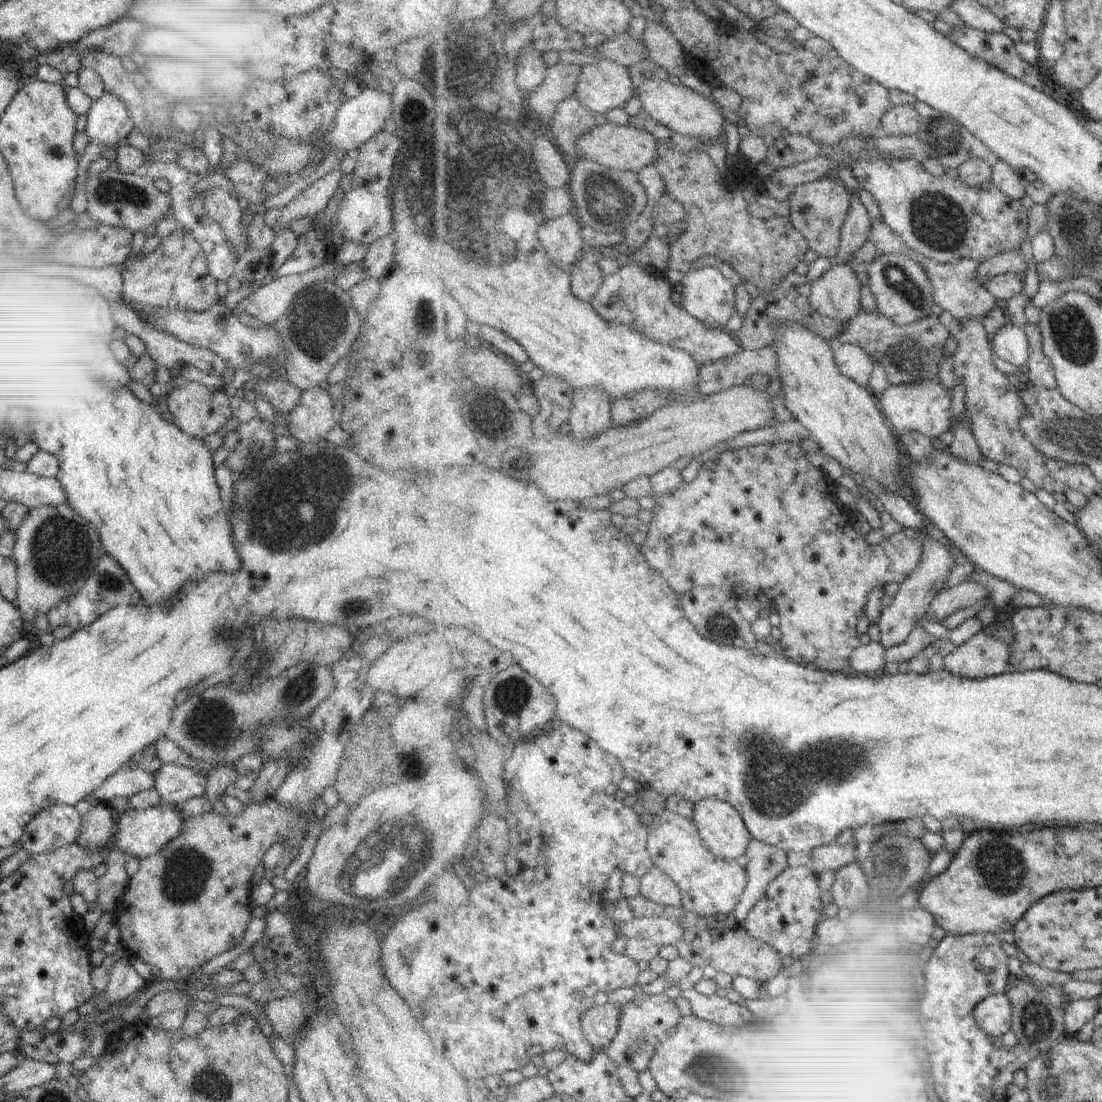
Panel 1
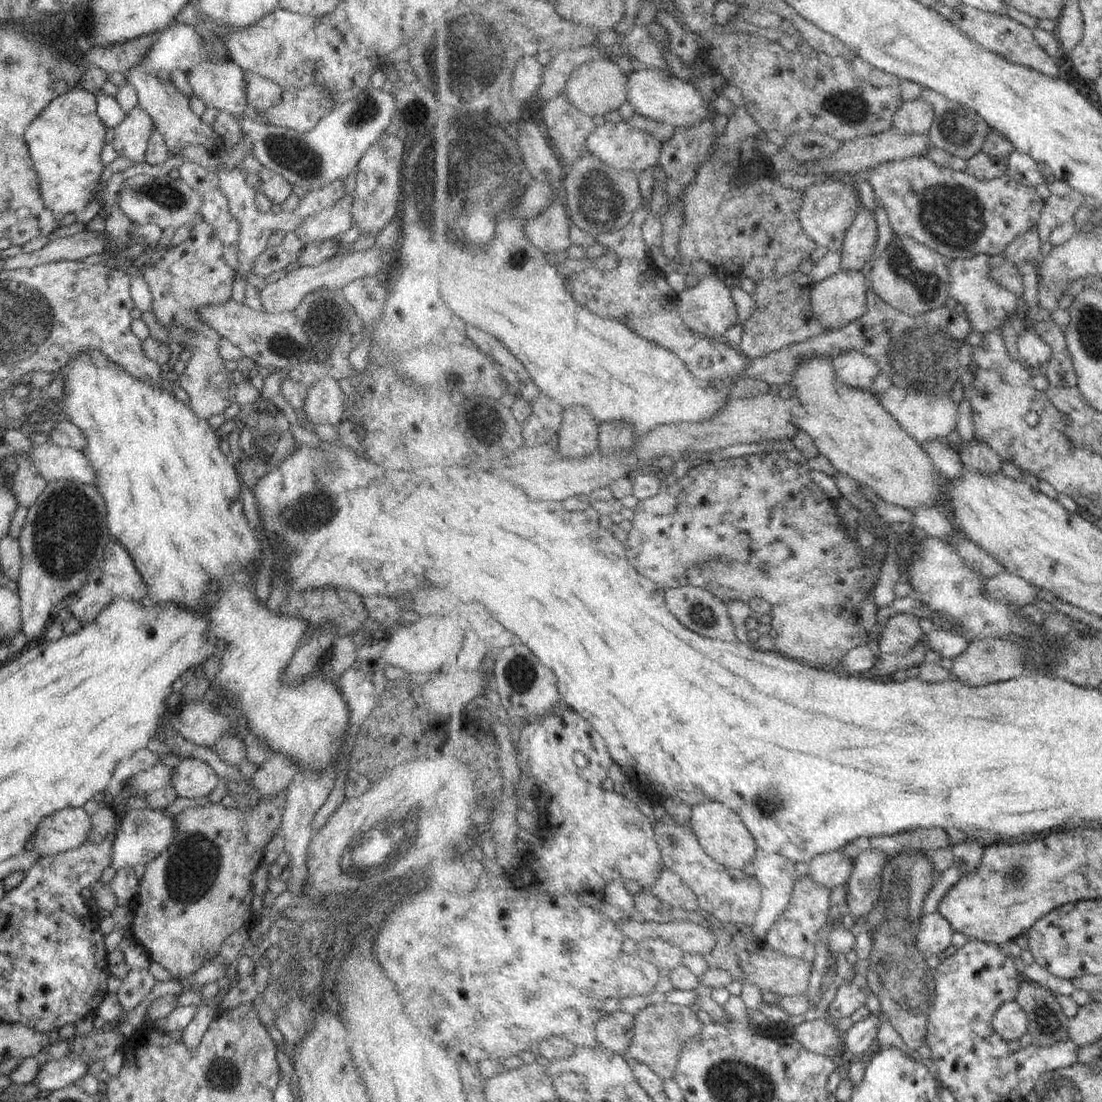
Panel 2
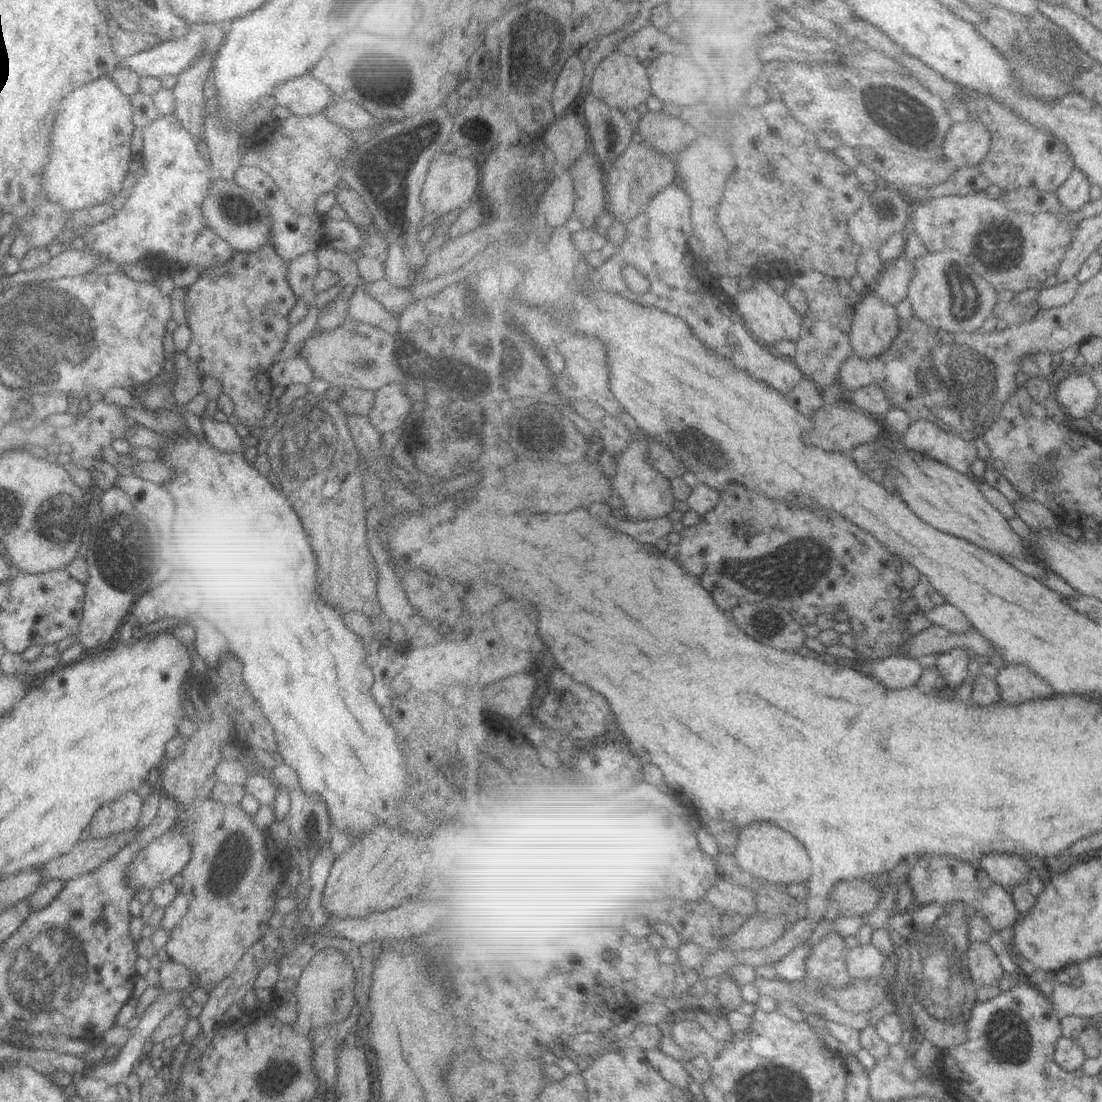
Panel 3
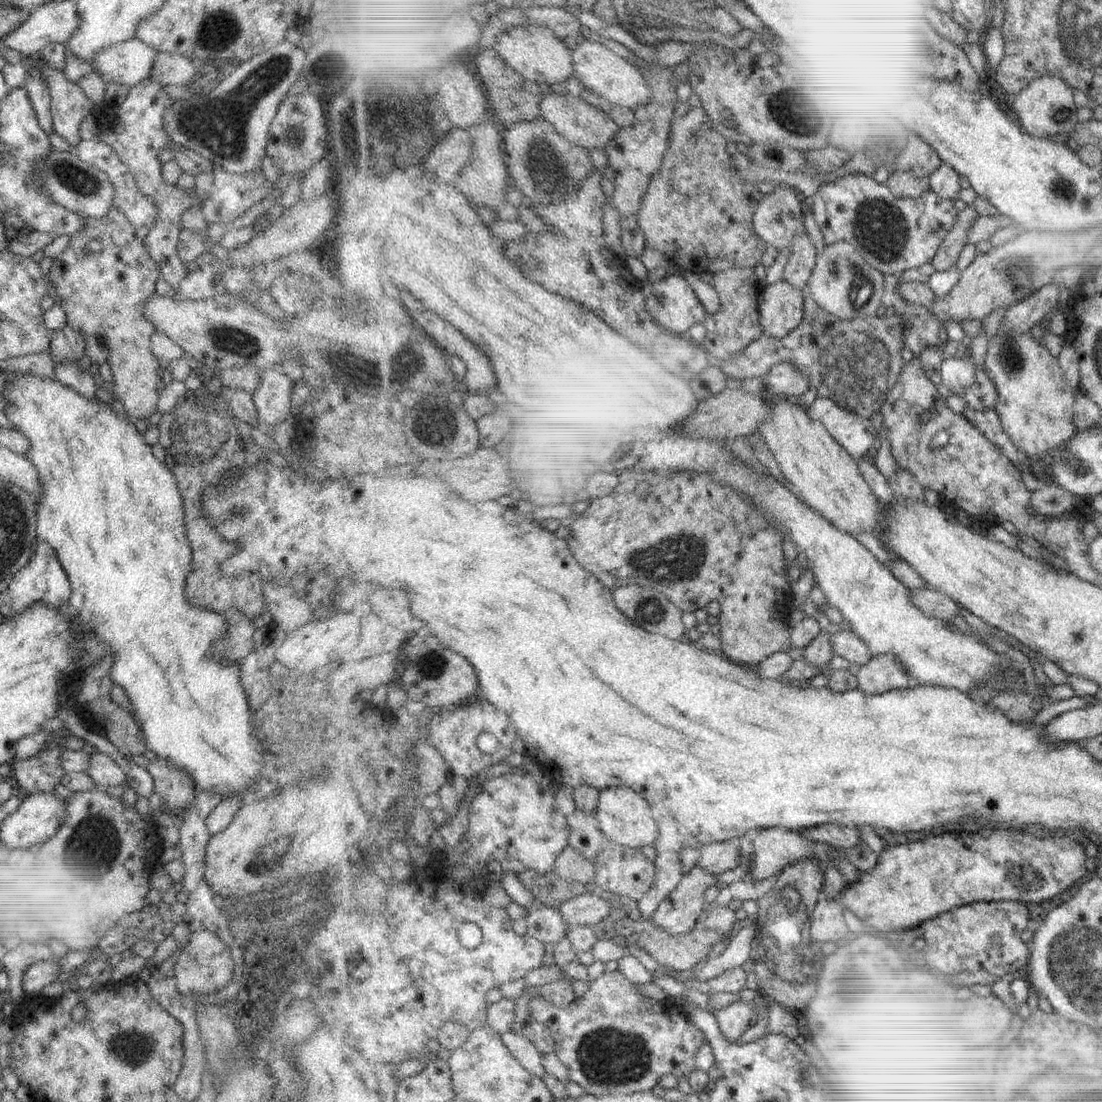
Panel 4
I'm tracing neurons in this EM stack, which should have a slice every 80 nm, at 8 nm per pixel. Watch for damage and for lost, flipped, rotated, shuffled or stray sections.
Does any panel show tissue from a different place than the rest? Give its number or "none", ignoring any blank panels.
none

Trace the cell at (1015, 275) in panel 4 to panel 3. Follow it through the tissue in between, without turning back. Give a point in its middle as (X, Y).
(963, 387)

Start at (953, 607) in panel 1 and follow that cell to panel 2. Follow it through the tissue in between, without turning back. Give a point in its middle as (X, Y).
(1007, 588)

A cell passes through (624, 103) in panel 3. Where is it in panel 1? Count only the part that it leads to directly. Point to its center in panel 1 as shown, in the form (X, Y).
(605, 86)

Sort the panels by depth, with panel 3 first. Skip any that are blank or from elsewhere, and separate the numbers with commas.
3, 4, 2, 1

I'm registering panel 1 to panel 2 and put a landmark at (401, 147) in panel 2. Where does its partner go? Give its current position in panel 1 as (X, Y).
(397, 147)

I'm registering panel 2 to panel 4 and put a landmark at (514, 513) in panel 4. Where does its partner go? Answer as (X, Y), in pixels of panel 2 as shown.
(567, 516)

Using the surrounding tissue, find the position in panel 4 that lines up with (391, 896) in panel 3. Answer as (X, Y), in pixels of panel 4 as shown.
(270, 884)

